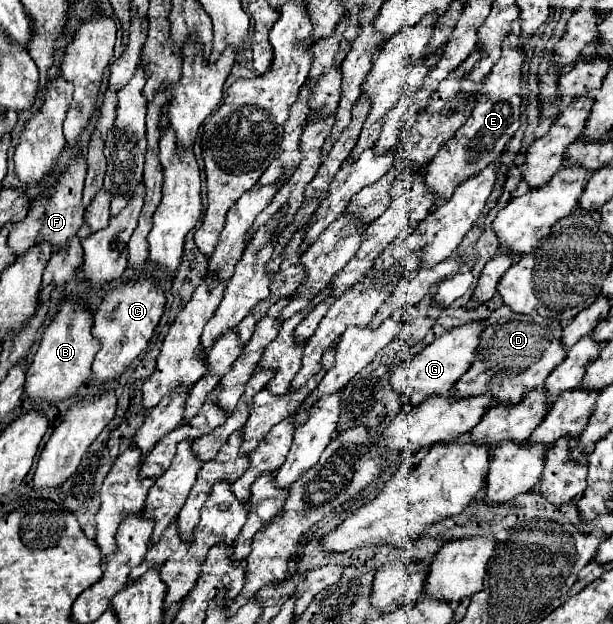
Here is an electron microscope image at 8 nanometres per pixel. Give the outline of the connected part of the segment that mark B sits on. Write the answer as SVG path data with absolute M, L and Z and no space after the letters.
M66 301L52 323L48 325L40 347L34 355L34 361L26 369L26 381L24 381L24 393L30 401L48 401L48 403L60 403L64 399L70 399L76 395L78 387L82 387L92 377L92 361L96 355L96 339L90 333L92 329L92 317L86 311L84 305Z

